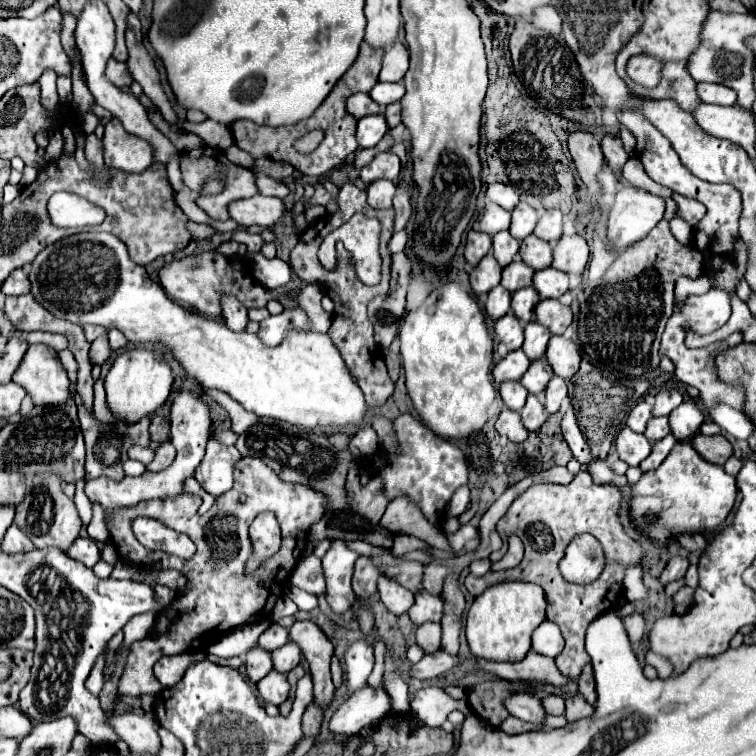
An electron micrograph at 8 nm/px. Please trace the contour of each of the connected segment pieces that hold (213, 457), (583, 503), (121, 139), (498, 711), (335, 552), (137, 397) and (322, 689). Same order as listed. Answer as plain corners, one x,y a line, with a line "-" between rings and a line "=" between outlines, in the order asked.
208,440
206,456
196,468
196,480
214,496
228,492
234,484
232,468
240,460
240,452
234,446
224,446
216,440
=
588,472
578,474
570,484
556,486
556,484
534,484
530,486
522,496
514,500
508,514
498,522
496,530
500,538
506,542
506,538
514,532
524,542
524,560
518,564
518,568
510,568
504,572
488,572
480,578
466,576
466,588
472,596
480,596
488,586
494,586
498,582
506,580
520,580
520,582
534,582
540,584
546,594
546,620
560,626
562,636
566,640
564,650
556,656
556,666
560,672
576,680
584,668
584,664
590,662
588,652
584,650
584,634
588,624
604,614
606,610
614,610
620,602
620,596
624,592
622,586
622,570
618,570
614,564
606,566
598,580
586,586
570,584
562,578
558,564
564,556
566,546
574,540
574,536
584,532
610,532
610,538
622,538
622,544
626,544
626,562
624,564
638,564
642,558
642,548
626,534
618,520
618,506
620,506
620,490
616,486
598,486
592,482
592,476
=
114,118
104,130
104,162
124,172
144,172
152,164
152,146
128,134
=
484,682
468,690
468,702
476,716
480,716
490,726
498,728
500,722
508,718
508,712
502,702
504,698
516,692
524,692
522,682
=
334,540
322,558
322,572
326,578
326,602
334,614
344,614
356,602
350,580
358,554
342,540
=
132,348
130,352
124,352
118,356
106,374
104,380
106,388
106,404
118,420
124,424
136,424
144,416
152,416
166,400
172,390
172,370
162,360
160,354
148,350
148,348
=
298,620
288,630
290,642
300,646
304,658
310,664
310,674
314,680
314,702
326,712
334,698
334,684
330,676
330,660
334,646
326,634
310,620

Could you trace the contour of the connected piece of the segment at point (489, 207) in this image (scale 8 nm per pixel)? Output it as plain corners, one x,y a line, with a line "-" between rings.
488,202
482,216
474,222
472,228
478,232
486,232
486,234
494,236
496,232
508,230
508,226
510,226
510,212
506,212
504,208
500,208
494,202

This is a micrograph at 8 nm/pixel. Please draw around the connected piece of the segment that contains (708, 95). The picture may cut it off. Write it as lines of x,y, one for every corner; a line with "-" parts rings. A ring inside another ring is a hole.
698,84
696,92
698,92
698,98
706,104
720,104
720,106
736,104
736,92
722,84

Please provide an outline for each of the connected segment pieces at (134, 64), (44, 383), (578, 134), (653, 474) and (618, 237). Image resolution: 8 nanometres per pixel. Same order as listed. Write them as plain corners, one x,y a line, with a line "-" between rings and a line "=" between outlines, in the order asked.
134,12
128,14
128,30
126,30
126,46
128,46
128,70
132,74
132,78
142,86
144,94
160,108
160,110
172,110
160,80
158,80
158,72
154,68
152,58
148,56
144,44
142,44
142,32
140,32
140,20
=
34,344
24,354
12,380
20,384
36,406
64,404
68,400
68,376
62,368
58,354
44,346
=
574,130
568,134
568,152
582,182
596,182
596,174
604,164
604,154
600,150
598,138
592,132
=
678,442
668,458
632,486
630,520
648,536
648,540
670,546
678,542
684,532
704,532
722,526
734,508
738,496
736,478
726,474
722,466
710,464
692,448
690,442
=
626,184
614,198
608,220
608,238
618,250
642,240
664,216
664,198

